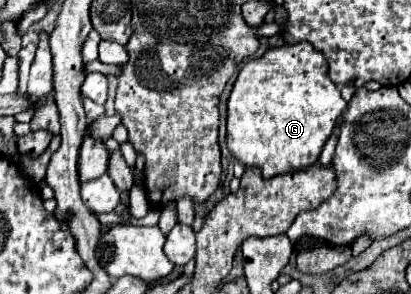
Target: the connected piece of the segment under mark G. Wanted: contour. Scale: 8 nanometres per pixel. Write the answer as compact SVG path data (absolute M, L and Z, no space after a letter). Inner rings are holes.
M299 42L293 46L269 48L261 58L247 62L233 84L227 102L227 148L243 166L259 168L265 180L277 174L305 170L317 162L345 108L347 102L327 76L327 60L311 44Z

